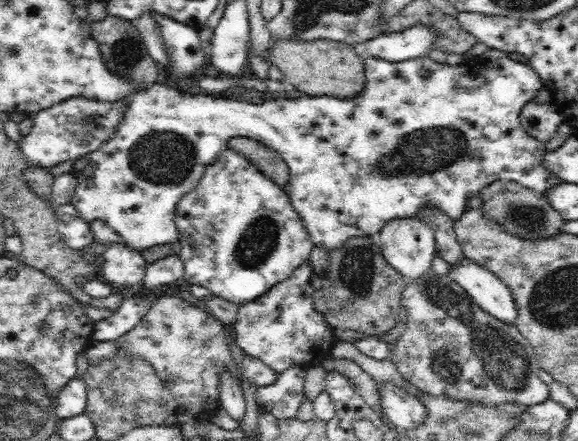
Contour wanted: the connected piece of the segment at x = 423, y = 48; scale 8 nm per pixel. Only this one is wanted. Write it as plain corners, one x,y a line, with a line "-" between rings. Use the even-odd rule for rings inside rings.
418,23
404,31
392,31
366,40
365,54
390,62
401,62
426,55
432,49
436,38
437,33
429,25

